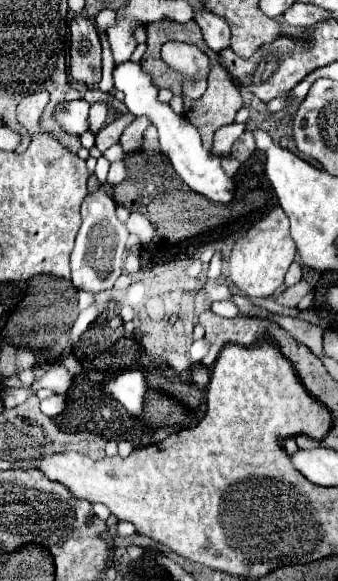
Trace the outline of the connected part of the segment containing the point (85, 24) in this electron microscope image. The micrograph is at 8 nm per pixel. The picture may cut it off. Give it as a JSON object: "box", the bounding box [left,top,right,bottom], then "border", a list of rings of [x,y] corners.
{"box":[70,20,102,86],"border":[[[88,20],[70,24],[70,76],[88,86],[98,84],[102,76],[100,40],[94,24]]]}

